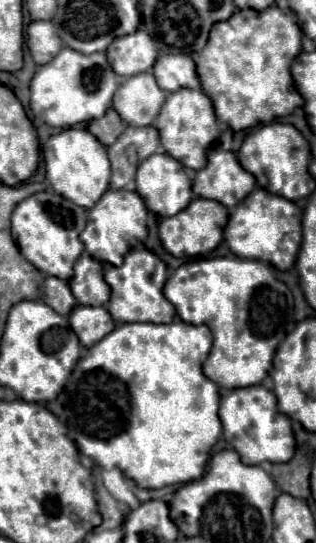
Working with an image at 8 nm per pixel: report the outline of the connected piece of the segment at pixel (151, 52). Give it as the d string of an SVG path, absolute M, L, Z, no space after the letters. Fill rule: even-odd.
M139 29L127 37L117 37L107 49L107 59L117 75L129 77L153 67L157 59L157 47L149 33Z

